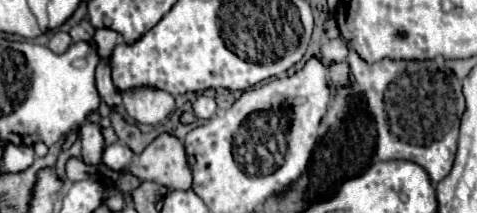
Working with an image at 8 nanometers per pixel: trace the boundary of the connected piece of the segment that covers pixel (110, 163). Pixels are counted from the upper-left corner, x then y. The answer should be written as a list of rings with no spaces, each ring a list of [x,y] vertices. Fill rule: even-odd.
[[[111,144],[103,152],[103,164],[113,172],[123,172],[133,158],[133,150],[123,144]]]

